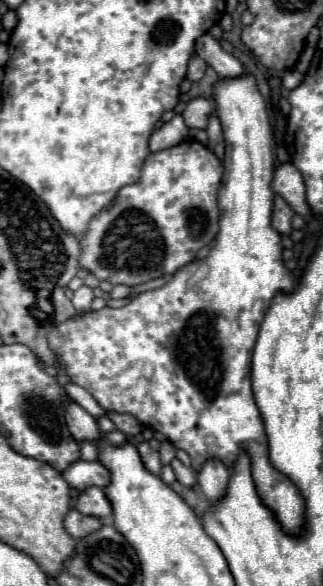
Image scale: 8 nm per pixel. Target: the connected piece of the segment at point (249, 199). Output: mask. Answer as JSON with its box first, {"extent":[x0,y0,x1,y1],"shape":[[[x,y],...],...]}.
{"extent":[48,75,304,535],"shape":[[[242,75],[236,79],[220,79],[214,87],[214,99],[218,103],[218,117],[224,129],[224,139],[226,139],[226,153],[224,153],[224,177],[222,177],[222,187],[218,191],[218,205],[220,205],[220,233],[216,237],[216,245],[212,247],[210,255],[206,259],[200,261],[192,261],[188,265],[184,265],[180,271],[176,271],[172,275],[172,279],[168,283],[164,283],[162,287],[154,289],[154,291],[146,291],[140,293],[136,299],[132,299],[128,305],[118,307],[118,309],[110,309],[104,307],[100,311],[90,311],[86,315],[78,315],[72,319],[66,319],[64,323],[58,323],[50,333],[48,333],[48,345],[54,351],[54,355],[58,357],[60,367],[64,369],[64,373],[70,377],[72,383],[84,387],[106,411],[116,411],[116,413],[128,413],[132,417],[136,417],[140,423],[144,423],[146,427],[156,429],[158,433],[162,433],[174,447],[184,449],[190,459],[192,459],[192,467],[198,471],[200,465],[206,461],[206,457],[216,457],[222,459],[228,467],[234,463],[236,455],[240,449],[246,449],[250,453],[252,459],[252,477],[256,483],[256,489],[260,493],[260,497],[264,499],[264,503],[274,511],[276,519],[280,521],[282,529],[298,535],[304,527],[304,499],[300,495],[300,491],[296,489],[296,485],[284,477],[282,473],[278,473],[270,461],[268,461],[268,443],[266,443],[266,433],[264,433],[264,423],[260,417],[260,411],[254,403],[252,397],[252,387],[250,387],[250,363],[252,363],[252,349],[258,337],[258,327],[260,321],[264,319],[274,295],[278,291],[292,291],[294,283],[292,277],[288,273],[288,269],[282,263],[282,241],[280,241],[280,233],[274,231],[274,227],[270,225],[272,219],[272,199],[274,193],[270,191],[270,181],[274,175],[274,157],[272,157],[272,131],[270,131],[270,123],[268,123],[268,115],[266,115],[266,107],[264,107],[264,99],[256,89],[256,81],[250,75]]]}

